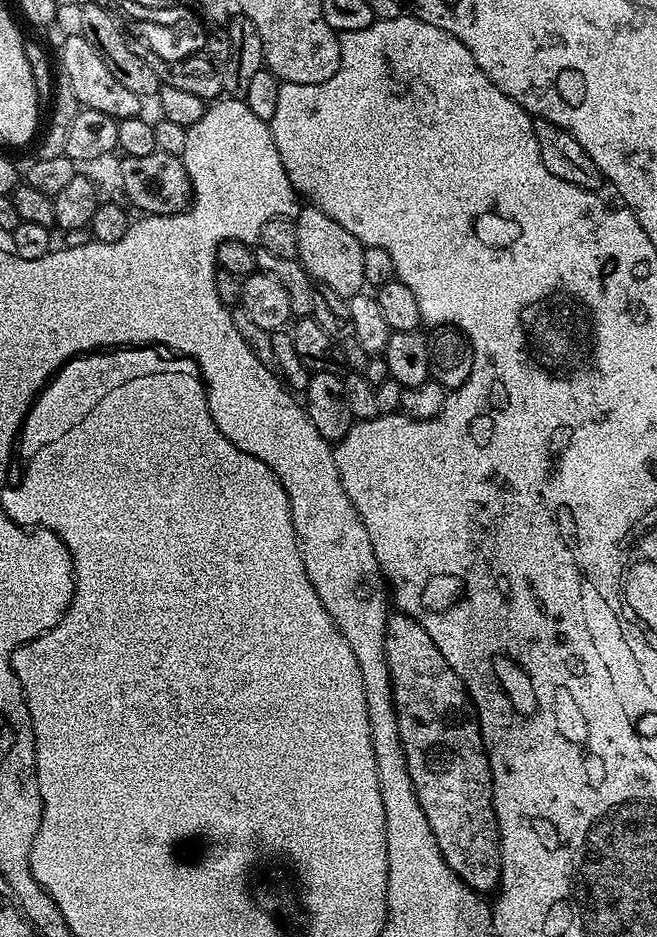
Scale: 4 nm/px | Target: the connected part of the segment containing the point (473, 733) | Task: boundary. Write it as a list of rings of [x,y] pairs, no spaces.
[[[399,610],[393,611],[386,622],[386,662],[392,679],[394,710],[398,718],[398,734],[406,754],[410,782],[418,794],[418,802],[434,830],[442,858],[458,874],[467,888],[481,894],[495,893],[500,883],[500,831],[496,825],[496,811],[492,801],[492,771],[484,739],[480,733],[480,720],[464,683],[450,670],[450,662],[442,658],[442,650],[434,646],[434,638],[422,630],[414,618]]]

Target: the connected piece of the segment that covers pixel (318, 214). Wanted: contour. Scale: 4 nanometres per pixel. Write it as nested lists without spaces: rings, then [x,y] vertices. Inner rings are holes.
[[[311,206],[301,207],[294,219],[298,226],[296,259],[308,271],[308,275],[312,277],[313,281],[322,286],[330,286],[330,290],[342,294],[342,298],[346,301],[365,291],[366,285],[362,274],[362,254],[365,247],[358,242],[358,238],[354,238],[354,234],[350,234],[350,230],[338,226],[338,222],[334,222],[334,218],[322,214],[322,210]]]

